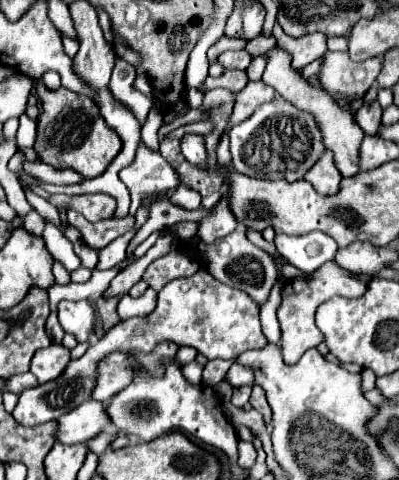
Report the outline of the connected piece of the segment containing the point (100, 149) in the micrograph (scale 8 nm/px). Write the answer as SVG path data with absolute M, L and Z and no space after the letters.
M37 83L35 91L41 103L41 113L37 119L37 139L33 151L37 153L39 161L57 169L73 169L83 175L83 179L101 175L121 151L121 139L105 125L103 117L99 115L99 107L87 95L79 95L65 87L59 91L49 91Z

